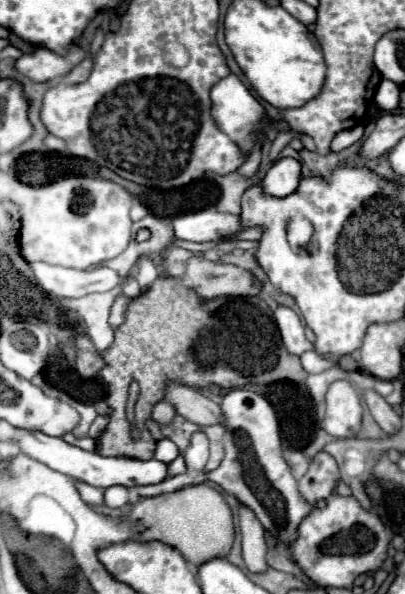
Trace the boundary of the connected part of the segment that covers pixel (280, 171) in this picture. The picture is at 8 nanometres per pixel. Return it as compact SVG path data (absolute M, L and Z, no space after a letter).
M281 158L267 170L259 186L265 196L285 198L297 188L299 178L301 178L301 164L295 158Z

